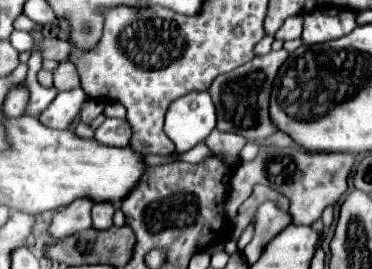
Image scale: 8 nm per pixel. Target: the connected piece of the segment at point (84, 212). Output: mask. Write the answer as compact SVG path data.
M82 197L66 205L64 209L56 211L48 229L52 239L62 239L62 235L72 235L74 231L84 231L86 227L92 227L92 215L90 215L92 205L94 201Z

